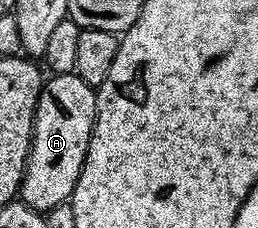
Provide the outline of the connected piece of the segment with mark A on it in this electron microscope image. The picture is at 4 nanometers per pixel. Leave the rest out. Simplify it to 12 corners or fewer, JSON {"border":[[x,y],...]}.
{"border":[[52,74],[38,96],[19,201],[71,199],[96,119],[96,90]]}

